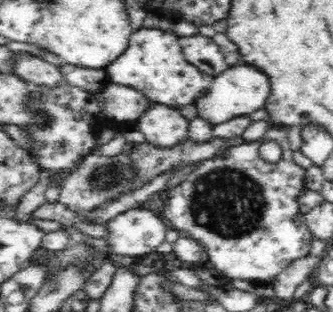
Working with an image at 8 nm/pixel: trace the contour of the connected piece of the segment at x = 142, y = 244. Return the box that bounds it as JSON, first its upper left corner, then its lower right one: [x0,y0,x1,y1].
[105,207,167,261]

